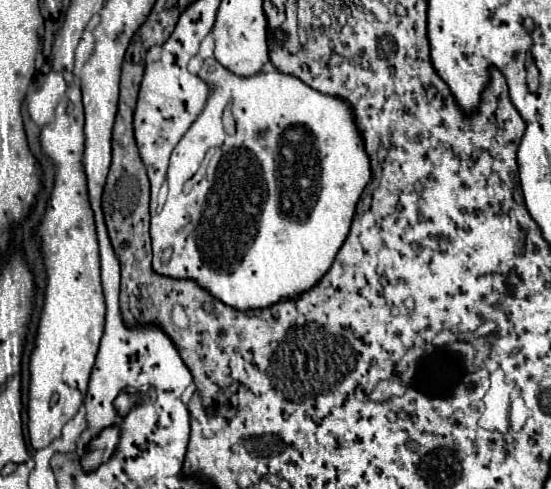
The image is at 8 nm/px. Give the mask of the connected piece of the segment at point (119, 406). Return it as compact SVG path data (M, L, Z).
M121 392L121 394L119 394L117 398L115 398L113 406L115 406L117 414L119 414L119 416L123 416L123 414L129 414L131 406L135 406L135 404L137 404L139 400L141 400L141 394L131 394L131 392Z

